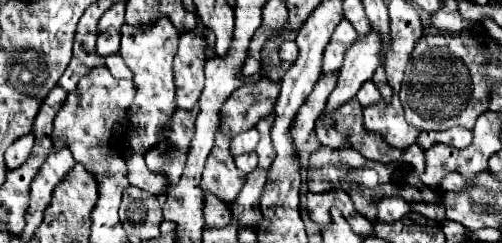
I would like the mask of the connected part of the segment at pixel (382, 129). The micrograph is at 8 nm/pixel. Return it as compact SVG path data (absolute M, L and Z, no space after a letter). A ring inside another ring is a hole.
M393 93L391 103L381 99L381 103L365 107L365 127L369 131L379 131L385 137L385 141L397 149L407 149L415 143L419 135L419 131L405 121L397 93Z

